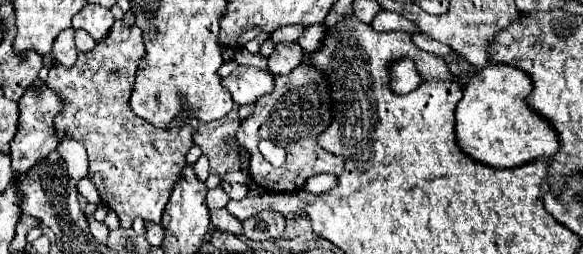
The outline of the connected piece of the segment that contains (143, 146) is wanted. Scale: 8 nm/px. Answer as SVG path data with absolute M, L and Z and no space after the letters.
M114 21L110 33L102 41L98 41L92 51L78 53L78 59L72 67L62 67L60 63L54 63L46 79L48 87L52 87L58 95L66 99L66 107L54 117L54 129L58 141L70 137L86 147L88 163L90 163L88 179L96 185L100 199L112 211L116 211L122 227L132 227L132 221L136 217L142 217L148 223L162 221L162 213L170 199L172 187L178 181L178 175L186 163L186 153L194 145L192 135L198 129L198 121L194 121L194 117L186 117L184 113L182 113L182 129L158 129L142 121L142 117L138 117L130 109L130 93L134 89L136 71L142 57L144 57L144 43L142 43L140 27L136 25L126 27L122 21Z

